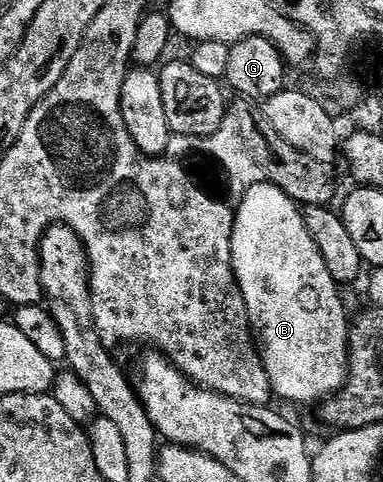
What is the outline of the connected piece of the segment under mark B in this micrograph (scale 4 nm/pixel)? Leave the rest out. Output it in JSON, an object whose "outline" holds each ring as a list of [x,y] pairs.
{"outline":[[[268,181],[253,185],[235,205],[231,255],[233,270],[247,303],[249,324],[274,394],[285,401],[299,401],[303,405],[332,397],[349,375],[351,317],[345,314],[342,290],[327,271],[323,255],[307,229],[304,212],[291,198],[283,195],[279,187]]]}

